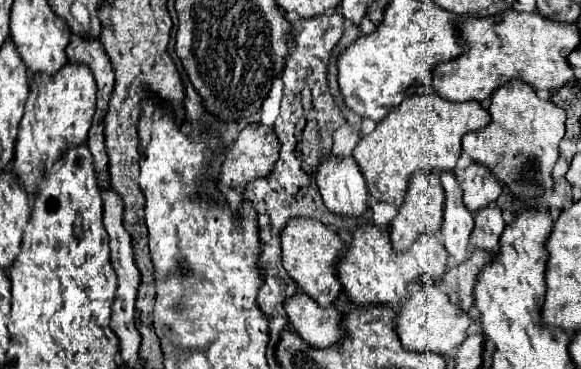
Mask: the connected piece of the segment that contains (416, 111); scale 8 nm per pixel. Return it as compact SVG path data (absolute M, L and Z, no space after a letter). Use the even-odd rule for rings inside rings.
M436 92L408 96L402 100L400 106L396 106L386 118L378 122L372 134L360 138L352 156L366 178L368 194L376 200L388 202L398 208L404 202L408 178L412 172L452 170L462 152L460 138L466 132L488 126L488 122L490 122L488 110L484 110L482 104L476 100L454 104L442 100Z

